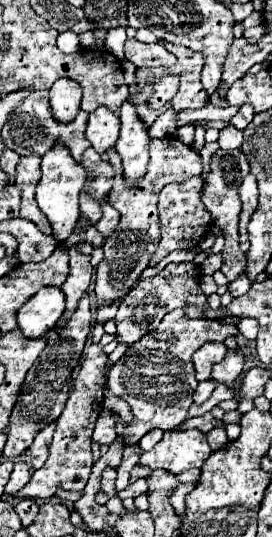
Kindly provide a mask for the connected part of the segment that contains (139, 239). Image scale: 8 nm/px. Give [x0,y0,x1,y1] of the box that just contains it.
[96,136,202,304]

